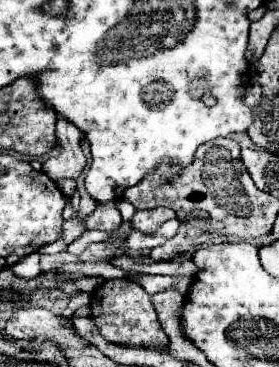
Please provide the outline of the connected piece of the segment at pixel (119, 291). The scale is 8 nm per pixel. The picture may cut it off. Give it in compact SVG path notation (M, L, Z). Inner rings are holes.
M113 279L97 287L91 293L91 319L99 327L99 333L115 345L149 347L159 351L167 345L167 337L157 321L149 293L131 279Z

